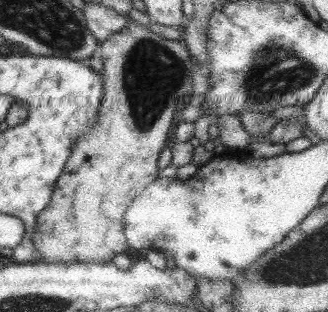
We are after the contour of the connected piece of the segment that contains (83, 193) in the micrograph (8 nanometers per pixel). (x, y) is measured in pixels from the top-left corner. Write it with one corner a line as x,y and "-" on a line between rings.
129,20
126,21
121,31
112,33
112,36
109,36
106,40
99,43
98,47
101,60
103,61
103,70
101,70
99,74
101,83
103,83
103,89
95,121
93,121
93,125
89,125
89,127
73,141
73,147
71,147
71,152
69,153
69,157
67,157
67,161
65,161
64,168
55,182
49,202
43,207
43,210
39,211
39,214
37,214
35,218
35,224
33,224
33,234
31,234
30,240
35,250
40,254
38,261
43,263
107,263
111,262
114,254
122,253
123,250
127,249
128,246
122,227
122,220
126,208
137,193
141,192
151,182
159,178
156,163
159,152
165,148
165,142
167,142
169,130
171,130
171,126
173,126
173,116
175,116
177,106
183,104
183,101
185,101
186,97
191,93
194,63
189,57
187,50
179,41
164,40
164,38
158,36
158,34
150,32
147,26
138,25
136,22

